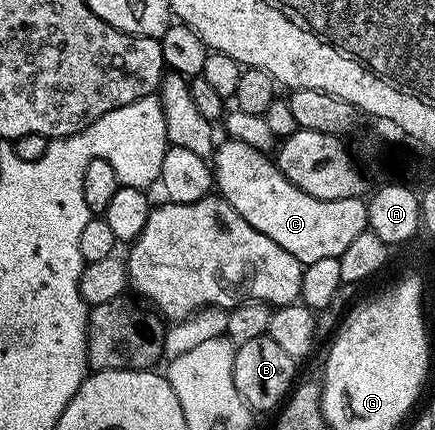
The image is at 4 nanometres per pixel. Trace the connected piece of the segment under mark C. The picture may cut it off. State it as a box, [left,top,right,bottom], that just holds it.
[211,138,369,266]

